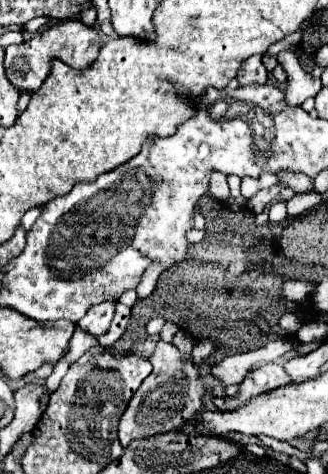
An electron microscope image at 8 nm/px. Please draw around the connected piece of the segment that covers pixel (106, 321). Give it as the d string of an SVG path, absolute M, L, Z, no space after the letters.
M103 301L99 305L93 305L83 319L79 319L79 325L85 333L93 335L93 337L99 337L99 335L105 335L109 325L111 325L111 319L113 319L113 313L115 313L115 301Z

